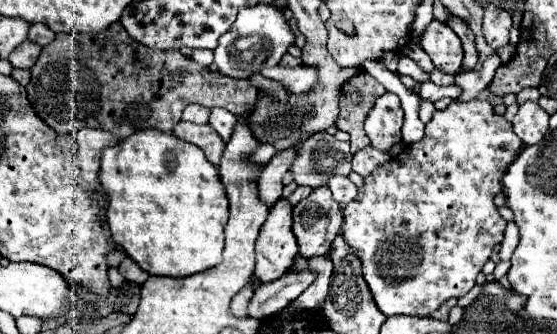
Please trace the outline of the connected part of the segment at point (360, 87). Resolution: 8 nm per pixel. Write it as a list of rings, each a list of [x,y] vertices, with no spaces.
[[[366,71],[356,73],[348,83],[340,89],[340,115],[336,119],[336,127],[350,133],[350,145],[356,153],[370,145],[364,133],[364,119],[374,105],[376,97],[386,93],[386,89]]]

